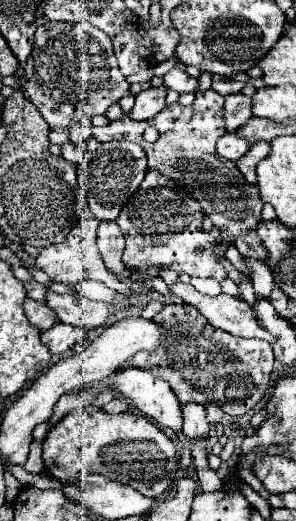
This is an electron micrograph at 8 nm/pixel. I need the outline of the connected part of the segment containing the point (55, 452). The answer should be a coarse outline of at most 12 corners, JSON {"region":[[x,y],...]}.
{"region":[[87,405],[43,439],[57,481],[101,473],[163,495],[173,441],[139,413]]}

